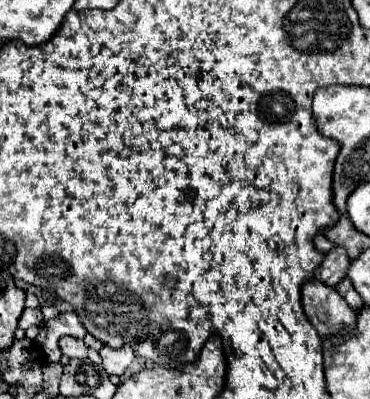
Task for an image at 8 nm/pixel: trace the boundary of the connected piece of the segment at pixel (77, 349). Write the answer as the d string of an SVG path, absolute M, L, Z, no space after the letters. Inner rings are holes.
M64 336L60 340L60 348L62 348L62 354L68 356L68 358L84 360L86 354L88 354L88 348L86 348L84 340L78 340L78 338L72 338L72 336Z

